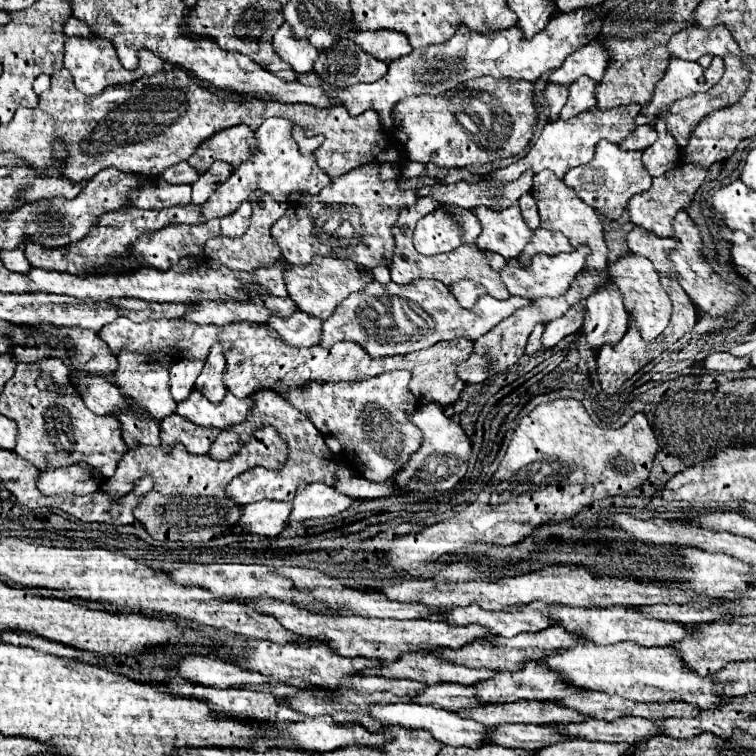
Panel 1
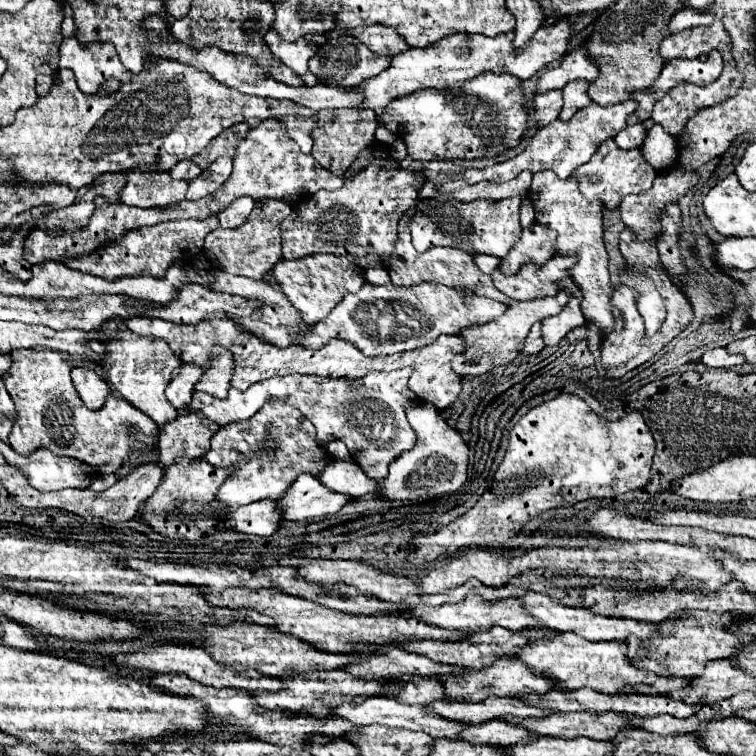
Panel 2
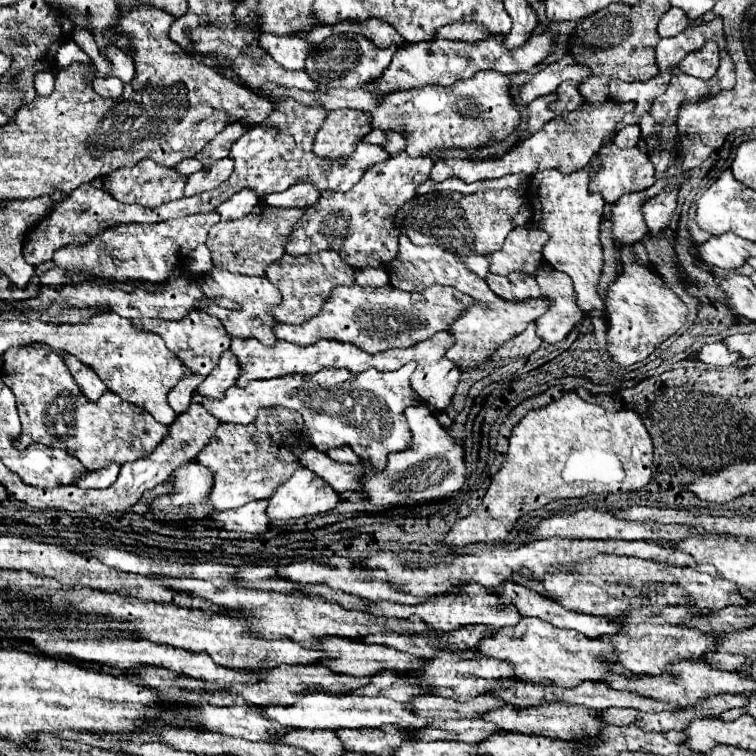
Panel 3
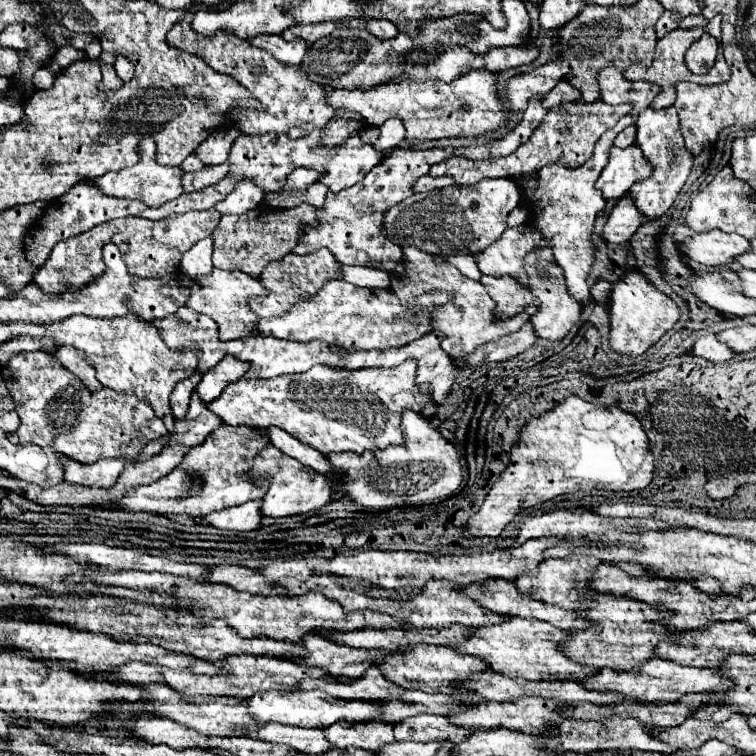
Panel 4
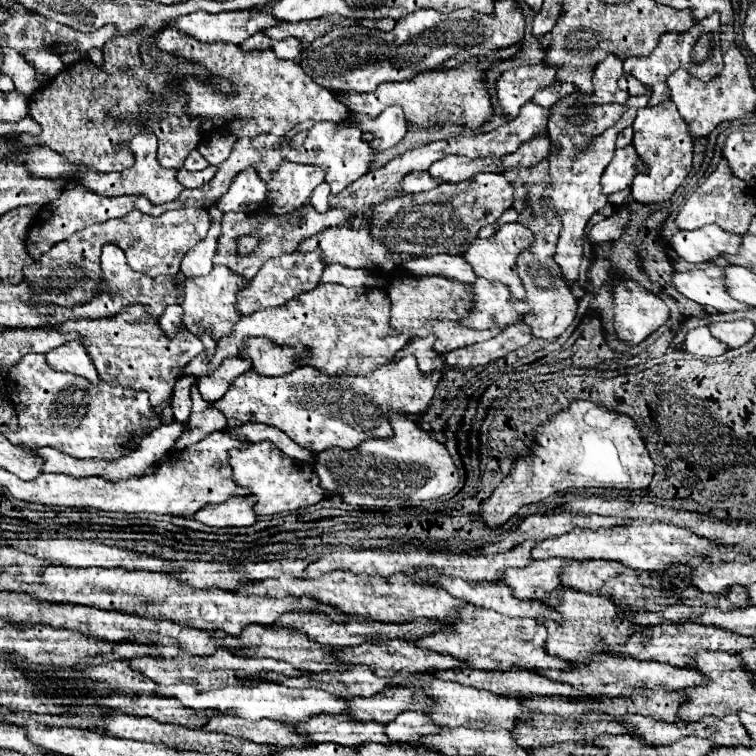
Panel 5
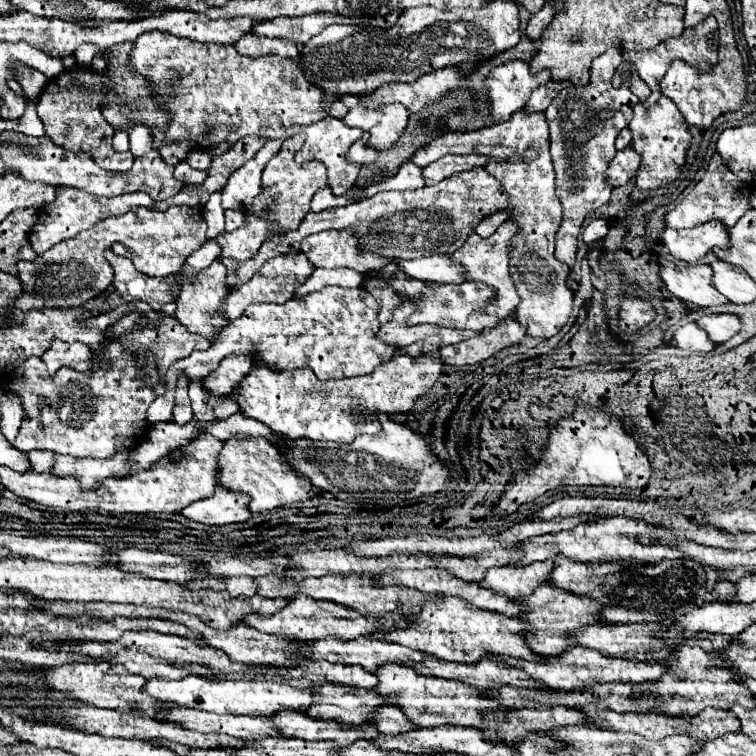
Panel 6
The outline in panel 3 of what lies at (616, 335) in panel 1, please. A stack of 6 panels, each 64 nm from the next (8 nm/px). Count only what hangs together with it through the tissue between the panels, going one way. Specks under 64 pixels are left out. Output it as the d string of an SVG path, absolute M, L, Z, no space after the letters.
M590 162L586 168L572 174L562 174L560 170L540 170L530 180L528 200L534 212L534 226L550 234L550 240L542 250L546 262L570 276L576 292L576 304L582 308L582 312L598 310L604 314L604 302L596 292L596 282L602 270L602 246L598 240L598 228L604 212L604 198L588 190L588 184L596 172L596 162Z

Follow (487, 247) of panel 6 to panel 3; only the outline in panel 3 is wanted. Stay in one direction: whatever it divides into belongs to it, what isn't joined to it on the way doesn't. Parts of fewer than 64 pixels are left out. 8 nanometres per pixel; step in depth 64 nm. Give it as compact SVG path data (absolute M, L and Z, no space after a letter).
M534 224L514 228L498 252L488 254L490 272L506 276L510 272L534 274L542 264L542 244L548 240L548 234L538 230Z

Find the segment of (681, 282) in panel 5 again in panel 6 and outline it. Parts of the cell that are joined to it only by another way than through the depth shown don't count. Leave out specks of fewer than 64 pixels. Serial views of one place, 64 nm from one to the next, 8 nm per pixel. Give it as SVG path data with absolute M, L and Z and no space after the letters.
M704 264L660 266L662 286L680 298L688 308L704 308L728 302L724 296L720 296L720 292L716 292L716 288L712 288L710 276L712 270Z

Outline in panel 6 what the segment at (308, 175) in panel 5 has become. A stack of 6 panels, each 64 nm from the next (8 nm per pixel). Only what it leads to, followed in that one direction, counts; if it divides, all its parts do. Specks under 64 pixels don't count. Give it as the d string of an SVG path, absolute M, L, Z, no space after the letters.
M280 150L276 158L272 158L262 174L262 192L252 200L252 204L244 212L244 224L234 232L222 232L214 242L220 246L222 256L232 258L236 262L246 262L256 256L262 242L270 234L284 234L288 230L296 230L302 218L310 212L310 200L316 190L328 186L328 174L322 162L304 162L298 164L290 150Z

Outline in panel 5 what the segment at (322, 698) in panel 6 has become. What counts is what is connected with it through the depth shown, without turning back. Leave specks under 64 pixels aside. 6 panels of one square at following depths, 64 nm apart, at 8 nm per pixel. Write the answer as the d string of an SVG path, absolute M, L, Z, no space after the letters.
M394 688L394 696L388 696L384 692L374 694L370 698L344 698L348 702L348 716L360 722L388 722L392 716L404 712L404 710L418 710L418 708L428 708L430 698L424 692L408 692L406 688Z

